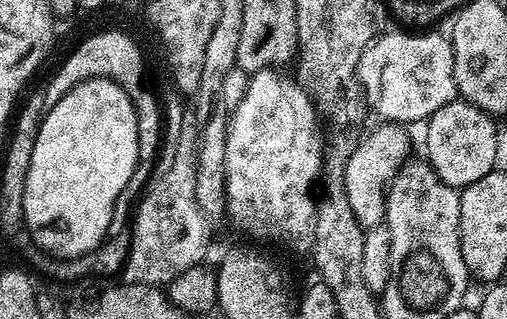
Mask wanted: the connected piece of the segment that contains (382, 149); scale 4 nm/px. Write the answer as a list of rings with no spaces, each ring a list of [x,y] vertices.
[[[379,123],[370,133],[358,141],[352,158],[344,174],[344,186],[348,190],[348,202],[352,205],[352,214],[361,222],[363,229],[374,228],[386,218],[386,189],[390,187],[394,175],[402,169],[410,152],[410,136],[401,123]]]

